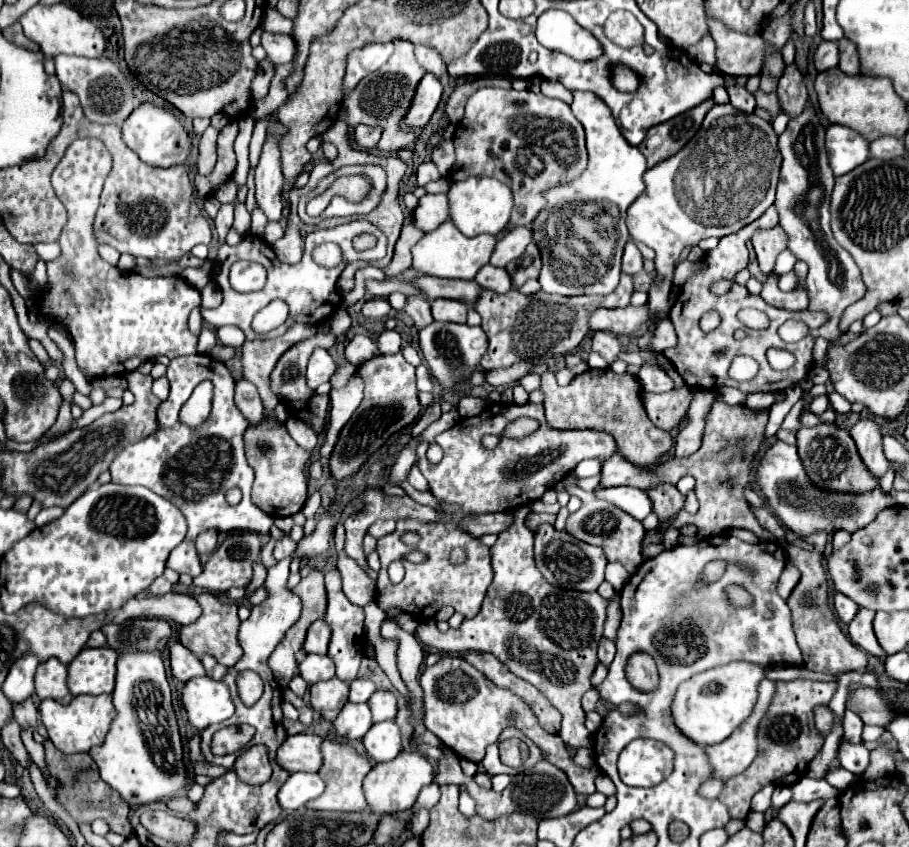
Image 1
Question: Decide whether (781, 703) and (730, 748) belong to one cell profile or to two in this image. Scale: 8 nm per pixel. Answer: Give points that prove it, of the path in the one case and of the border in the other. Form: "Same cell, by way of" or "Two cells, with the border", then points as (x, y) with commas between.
Two cells, with the border (724, 781), (742, 774), (753, 762), (753, 759), (756, 758), (758, 751), (757, 727), (765, 711), (768, 710), (769, 703), (775, 694), (775, 682)

